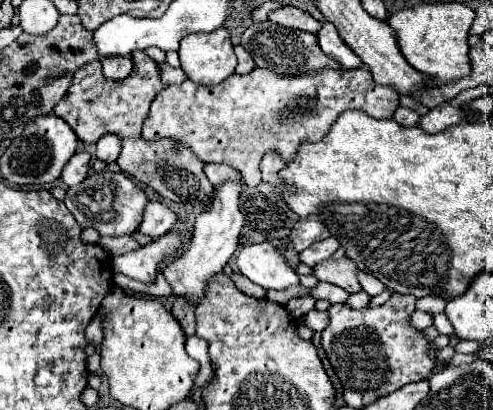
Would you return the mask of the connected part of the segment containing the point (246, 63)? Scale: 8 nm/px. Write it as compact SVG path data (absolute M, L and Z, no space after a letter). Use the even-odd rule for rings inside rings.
M235 46L235 54L237 54L237 60L239 60L237 70L235 70L237 74L247 74L247 72L251 72L255 68L253 58L249 56L249 52L243 50L243 46Z

